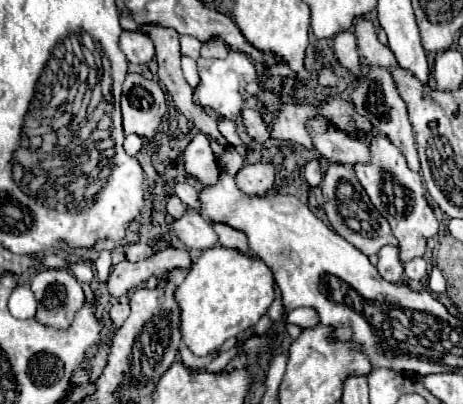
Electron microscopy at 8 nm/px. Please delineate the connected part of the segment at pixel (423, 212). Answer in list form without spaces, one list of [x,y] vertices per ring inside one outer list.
[[[383,134],[371,136],[369,162],[355,164],[355,174],[363,184],[365,192],[369,194],[371,202],[375,204],[375,208],[387,218],[393,234],[397,236],[401,260],[407,262],[415,256],[423,256],[425,242],[429,236],[437,232],[439,222],[429,206],[421,174],[413,172],[409,164],[405,164],[405,156],[401,156],[401,150]]]

